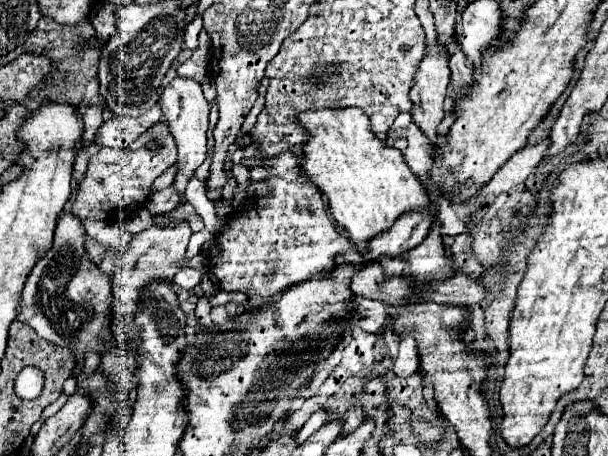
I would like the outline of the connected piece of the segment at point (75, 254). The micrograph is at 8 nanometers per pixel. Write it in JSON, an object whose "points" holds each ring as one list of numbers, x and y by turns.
{"points":[[61,214,57,220,53,250,49,250,49,254,45,254,45,258,37,262,29,274,17,316,19,322,29,324,41,338,59,346,69,346,79,362,83,362,87,350,101,354,101,338,105,338,105,346,109,346,109,322,113,306,113,282,89,262,83,240,85,228,81,220,73,214]]}

